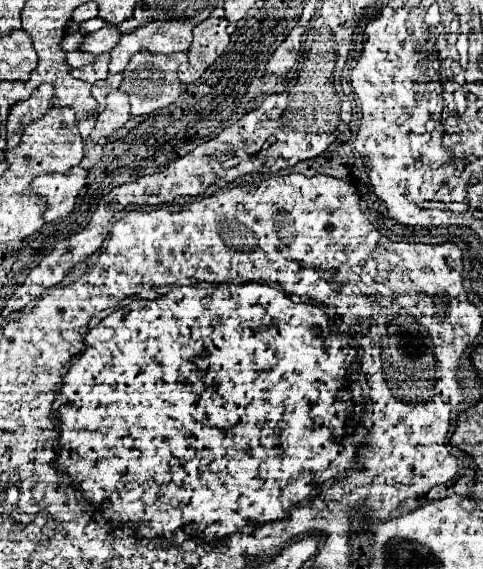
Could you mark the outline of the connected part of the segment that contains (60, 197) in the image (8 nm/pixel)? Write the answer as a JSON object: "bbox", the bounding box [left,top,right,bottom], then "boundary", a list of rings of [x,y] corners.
{"bbox":[33,166,89,222],"boundary":[[[75,166],[65,174],[41,174],[33,180],[33,192],[47,198],[45,222],[77,218],[75,210],[83,204],[81,194],[87,188],[89,170]]]}

